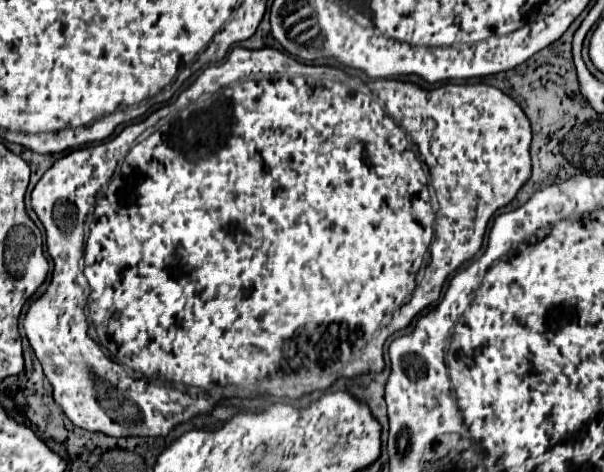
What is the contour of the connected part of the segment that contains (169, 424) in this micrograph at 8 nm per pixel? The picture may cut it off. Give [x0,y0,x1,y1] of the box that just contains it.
[23,47,531,437]

